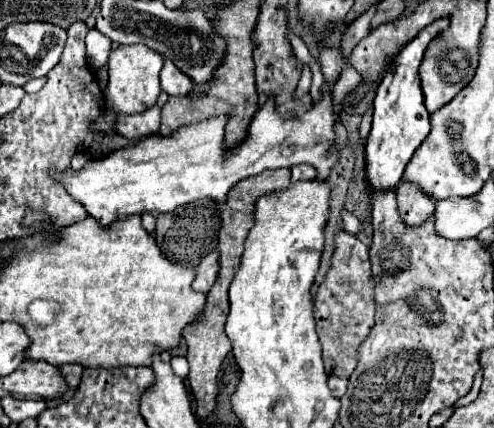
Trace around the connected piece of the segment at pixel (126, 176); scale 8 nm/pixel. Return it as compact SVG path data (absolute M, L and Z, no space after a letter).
M327 83L323 87L323 95L323 101L315 103L313 109L307 111L307 115L293 119L277 115L273 103L267 101L265 107L259 107L259 111L255 113L243 145L231 151L227 151L223 145L223 129L227 117L219 115L209 121L185 125L171 137L145 137L133 147L117 149L103 159L89 161L89 165L79 173L69 169L63 175L55 175L55 179L63 181L69 195L79 201L87 209L87 213L93 215L103 227L111 225L121 215L171 213L175 207L193 203L203 197L223 201L227 191L239 179L259 175L265 169L309 163L319 171L319 179L325 179L335 165L339 151L329 153L335 139L335 117L333 95Z

